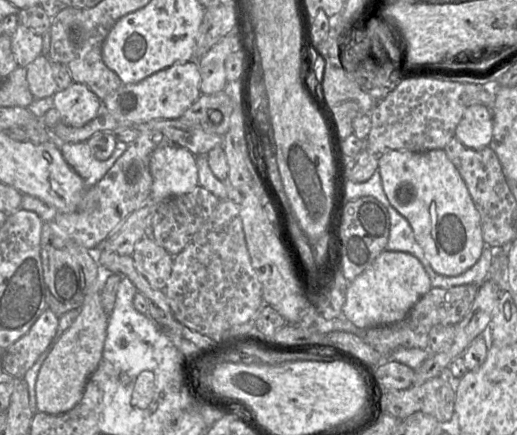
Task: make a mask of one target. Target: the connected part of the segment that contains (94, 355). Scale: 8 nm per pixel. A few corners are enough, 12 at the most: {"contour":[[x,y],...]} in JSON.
{"contour":[[89,293],[49,347],[35,386],[37,411],[80,402],[102,359],[108,315]]}

